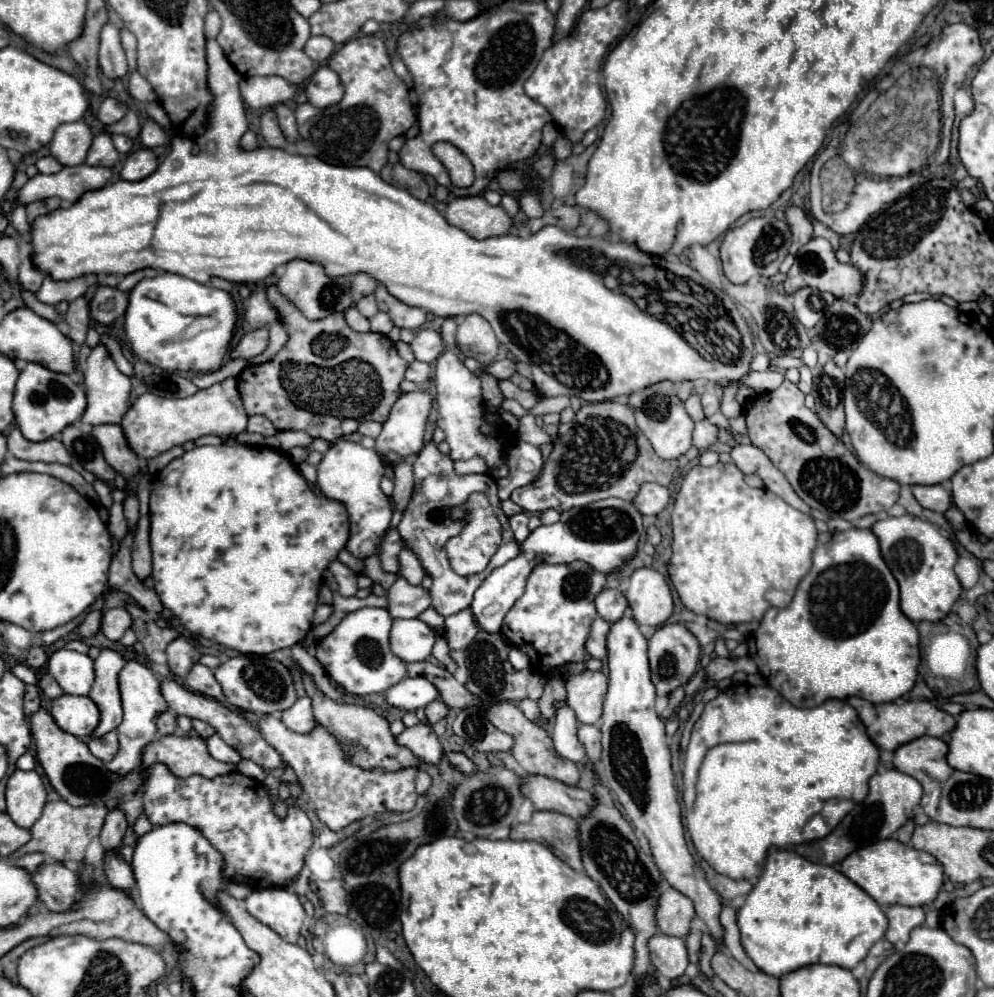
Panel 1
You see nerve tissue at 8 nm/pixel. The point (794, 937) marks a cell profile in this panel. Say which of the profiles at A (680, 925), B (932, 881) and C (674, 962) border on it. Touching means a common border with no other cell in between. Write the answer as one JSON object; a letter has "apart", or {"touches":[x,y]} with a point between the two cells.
{"A":"apart","B":{"touches":[860,887]},"C":"apart"}

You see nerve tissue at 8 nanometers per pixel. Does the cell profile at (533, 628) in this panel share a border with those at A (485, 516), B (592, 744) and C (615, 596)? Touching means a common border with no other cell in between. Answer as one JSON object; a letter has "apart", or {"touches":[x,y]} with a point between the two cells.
{"A":"apart","B":"apart","C":{"touches":[594,602]}}

